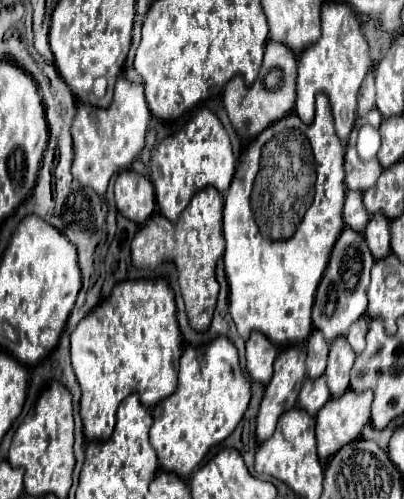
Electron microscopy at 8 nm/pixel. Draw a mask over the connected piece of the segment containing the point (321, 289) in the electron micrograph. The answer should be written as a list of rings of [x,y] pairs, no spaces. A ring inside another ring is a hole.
[[[350,227],[342,231],[338,237],[328,269],[316,289],[316,301],[312,309],[312,323],[328,343],[332,343],[336,337],[344,337],[354,321],[358,321],[368,307],[366,299],[366,285],[370,283],[370,269],[374,265],[374,257],[360,233],[354,233]]]

